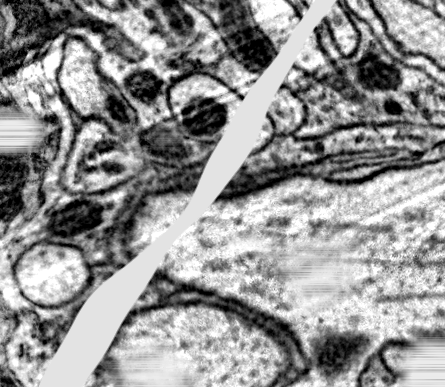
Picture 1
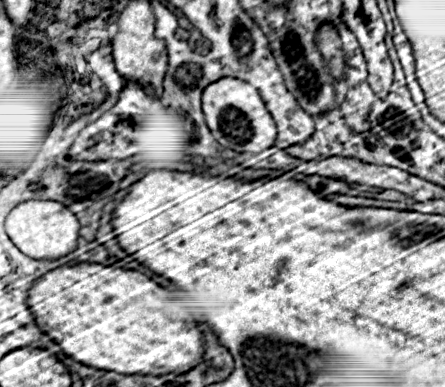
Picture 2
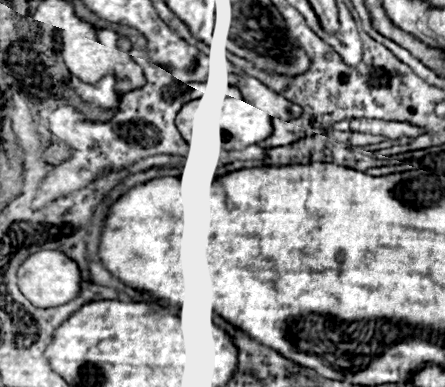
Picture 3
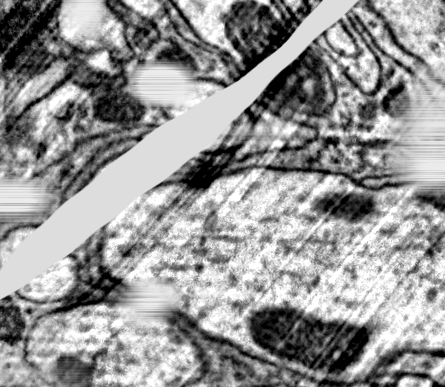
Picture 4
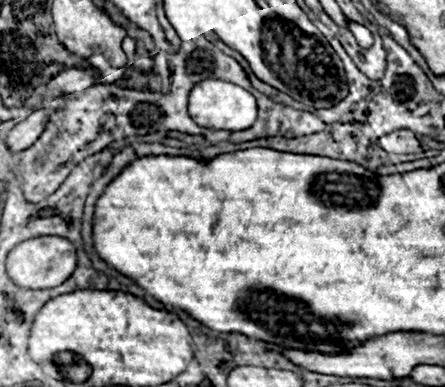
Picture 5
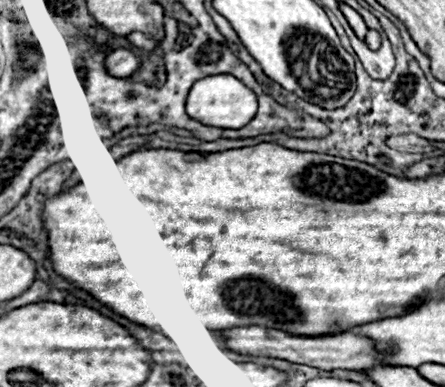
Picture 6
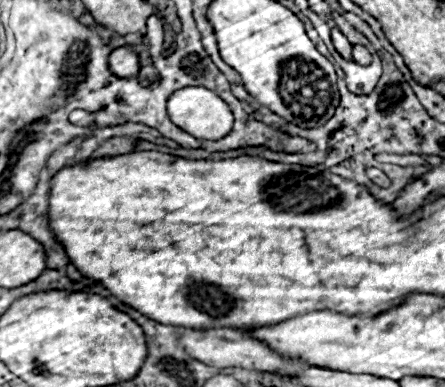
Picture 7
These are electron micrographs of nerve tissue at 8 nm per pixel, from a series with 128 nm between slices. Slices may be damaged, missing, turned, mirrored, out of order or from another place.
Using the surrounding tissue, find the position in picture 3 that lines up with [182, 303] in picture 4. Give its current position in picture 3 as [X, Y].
[176, 301]

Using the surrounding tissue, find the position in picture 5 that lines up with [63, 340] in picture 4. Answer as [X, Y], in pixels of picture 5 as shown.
[76, 333]

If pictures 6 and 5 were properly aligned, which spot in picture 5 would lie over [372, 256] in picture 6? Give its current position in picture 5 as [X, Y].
[357, 267]

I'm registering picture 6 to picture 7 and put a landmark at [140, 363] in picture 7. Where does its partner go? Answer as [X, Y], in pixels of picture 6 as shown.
[126, 370]

